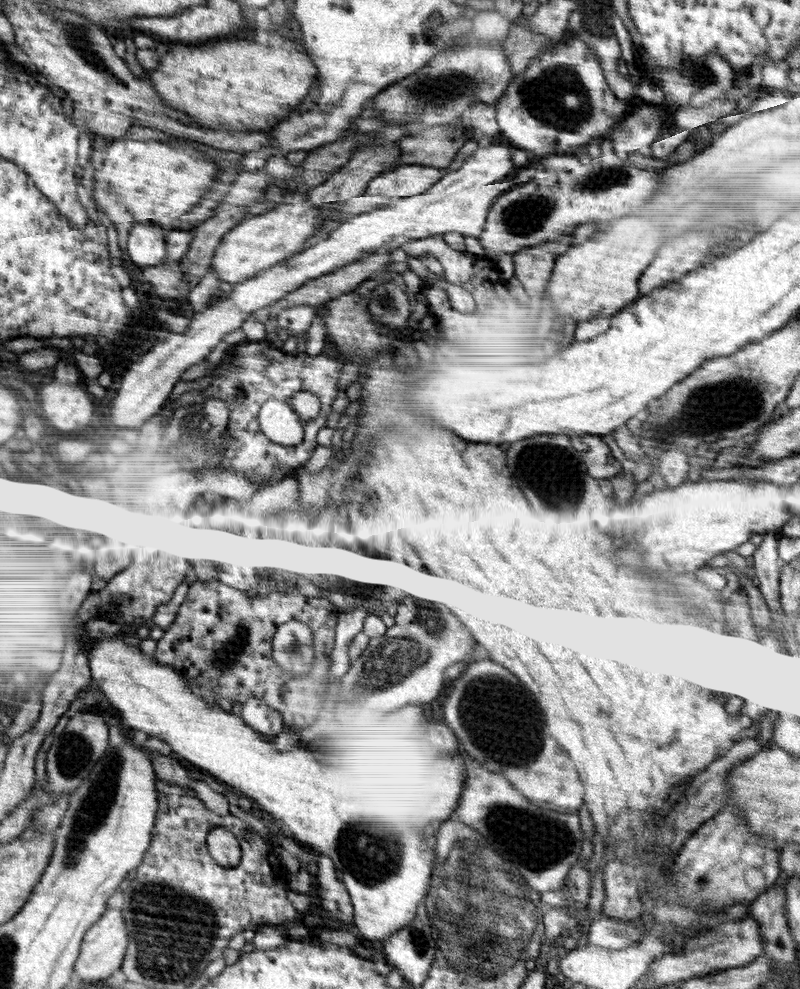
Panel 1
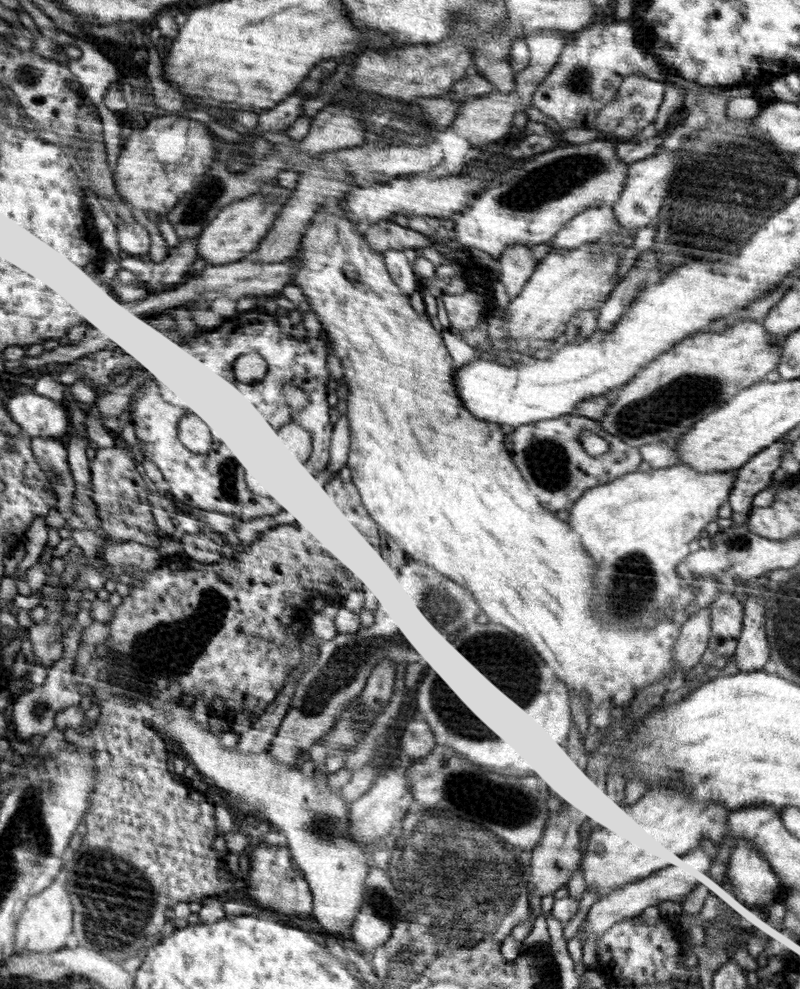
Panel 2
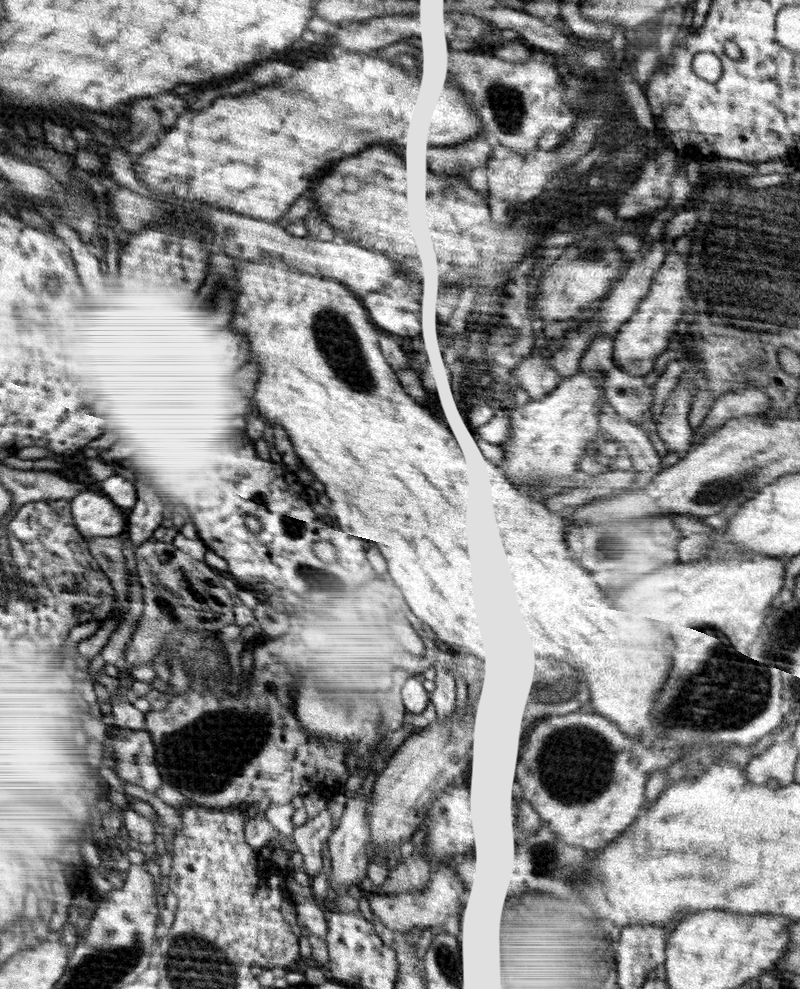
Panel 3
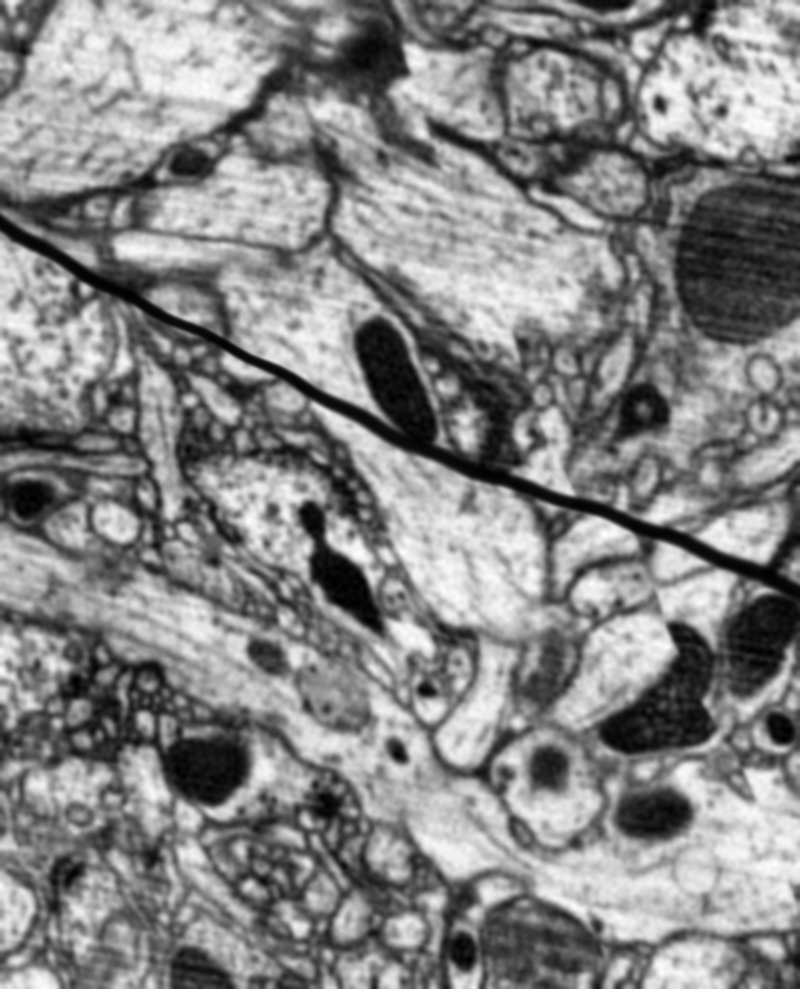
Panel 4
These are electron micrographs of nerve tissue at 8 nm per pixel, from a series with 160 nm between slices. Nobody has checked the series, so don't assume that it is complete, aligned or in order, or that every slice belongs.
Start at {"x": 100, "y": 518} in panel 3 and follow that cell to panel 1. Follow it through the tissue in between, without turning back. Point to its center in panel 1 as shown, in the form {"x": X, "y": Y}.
{"x": 67, "y": 408}

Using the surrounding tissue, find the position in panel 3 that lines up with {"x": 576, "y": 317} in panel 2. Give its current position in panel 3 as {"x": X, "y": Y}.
{"x": 630, "y": 396}

